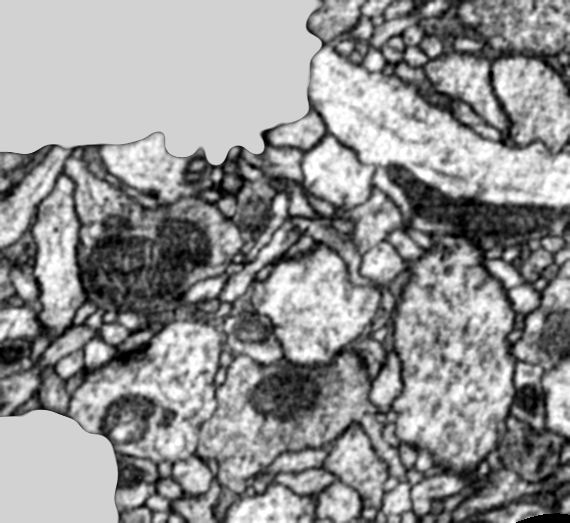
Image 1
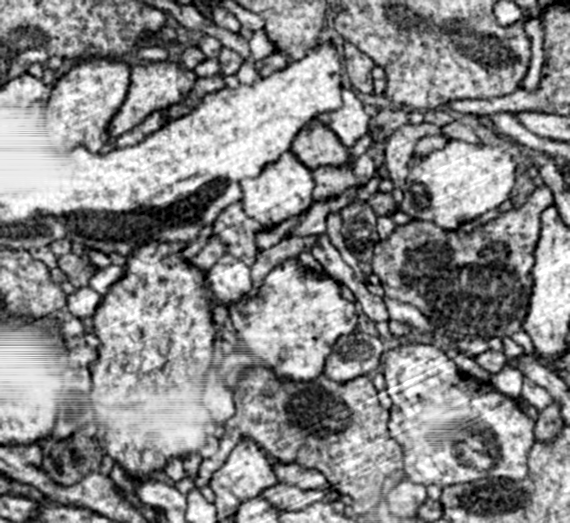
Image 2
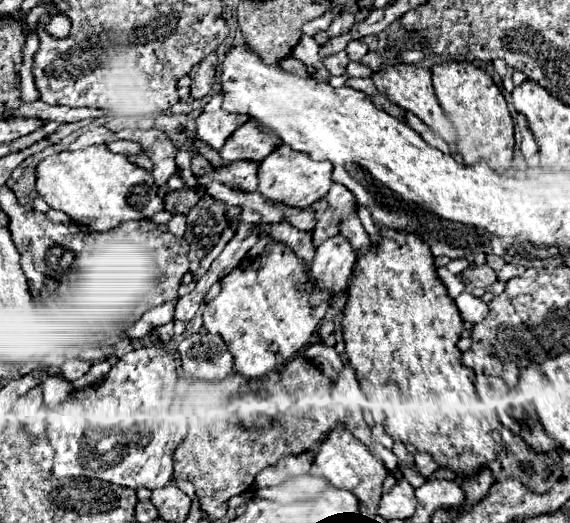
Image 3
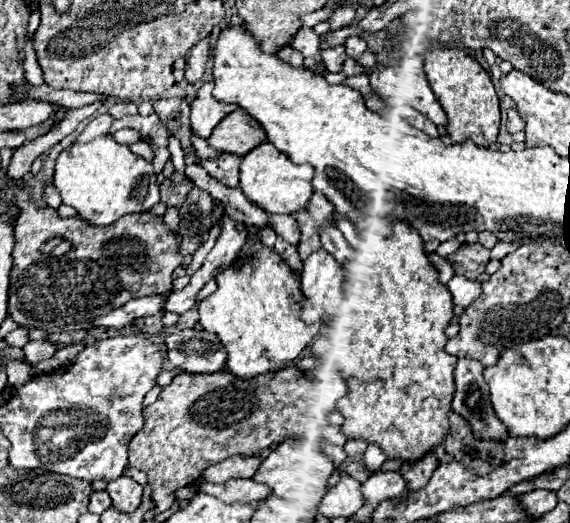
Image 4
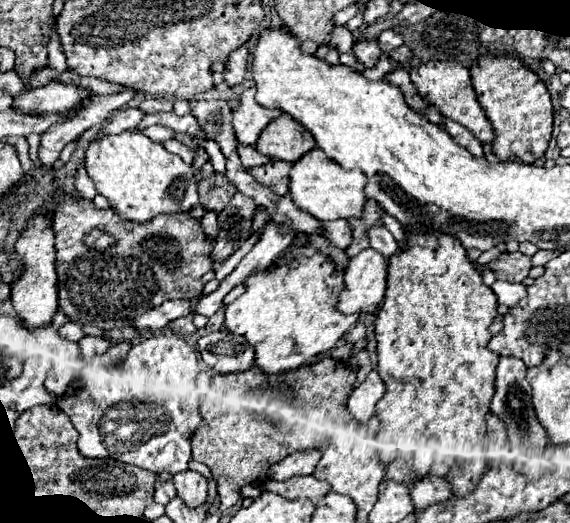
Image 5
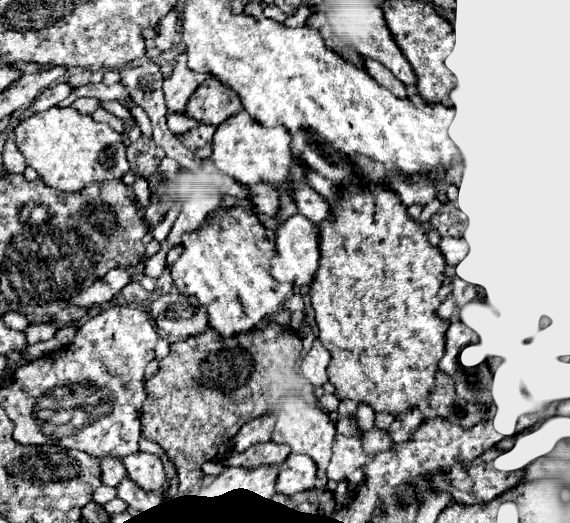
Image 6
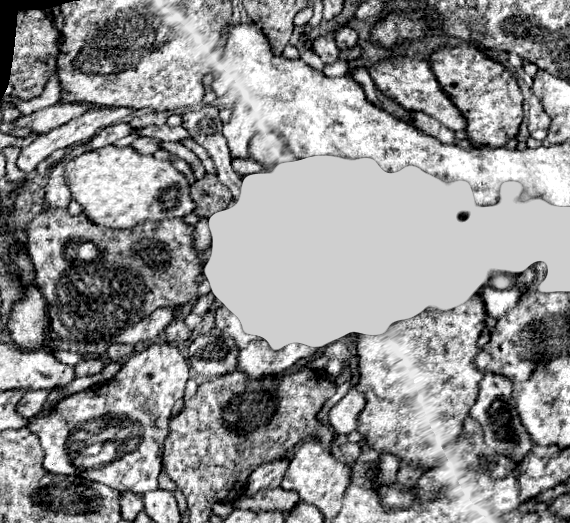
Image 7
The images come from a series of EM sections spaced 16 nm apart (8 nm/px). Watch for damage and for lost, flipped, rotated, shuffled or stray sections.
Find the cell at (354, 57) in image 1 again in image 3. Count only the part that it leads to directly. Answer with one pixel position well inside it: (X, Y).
(290, 64)

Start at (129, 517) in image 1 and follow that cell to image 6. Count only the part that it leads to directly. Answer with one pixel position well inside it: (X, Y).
(94, 515)

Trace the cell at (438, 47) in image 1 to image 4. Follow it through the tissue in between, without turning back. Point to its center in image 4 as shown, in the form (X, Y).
(367, 59)

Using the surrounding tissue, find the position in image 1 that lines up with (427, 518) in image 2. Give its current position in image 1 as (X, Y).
(171, 494)

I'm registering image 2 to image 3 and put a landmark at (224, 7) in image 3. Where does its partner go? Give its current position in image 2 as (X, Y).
(338, 0)

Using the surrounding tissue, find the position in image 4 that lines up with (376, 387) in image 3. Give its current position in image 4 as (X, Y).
(361, 384)

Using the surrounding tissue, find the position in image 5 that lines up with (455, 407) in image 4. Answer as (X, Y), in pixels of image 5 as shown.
(495, 409)

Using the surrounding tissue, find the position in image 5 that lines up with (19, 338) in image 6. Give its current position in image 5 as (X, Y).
(75, 350)

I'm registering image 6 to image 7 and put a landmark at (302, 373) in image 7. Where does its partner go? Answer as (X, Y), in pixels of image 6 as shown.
(269, 328)

